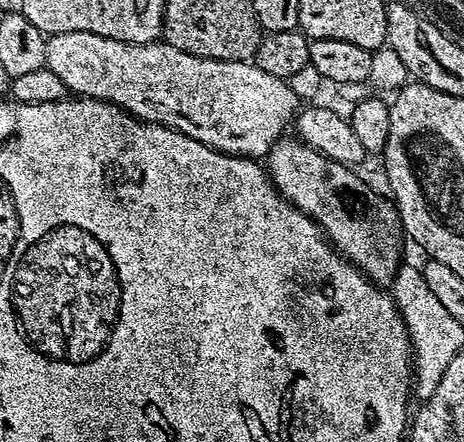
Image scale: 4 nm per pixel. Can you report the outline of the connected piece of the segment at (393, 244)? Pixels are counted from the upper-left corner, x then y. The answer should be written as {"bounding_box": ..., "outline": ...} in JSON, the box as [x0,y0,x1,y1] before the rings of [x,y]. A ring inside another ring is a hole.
{"bounding_box":[266,136,402,283],"outline":[[[296,136],[281,137],[266,155],[266,169],[280,197],[312,219],[325,238],[370,282],[391,283],[402,265],[402,227],[396,207],[375,194],[351,166],[336,163]]]}

